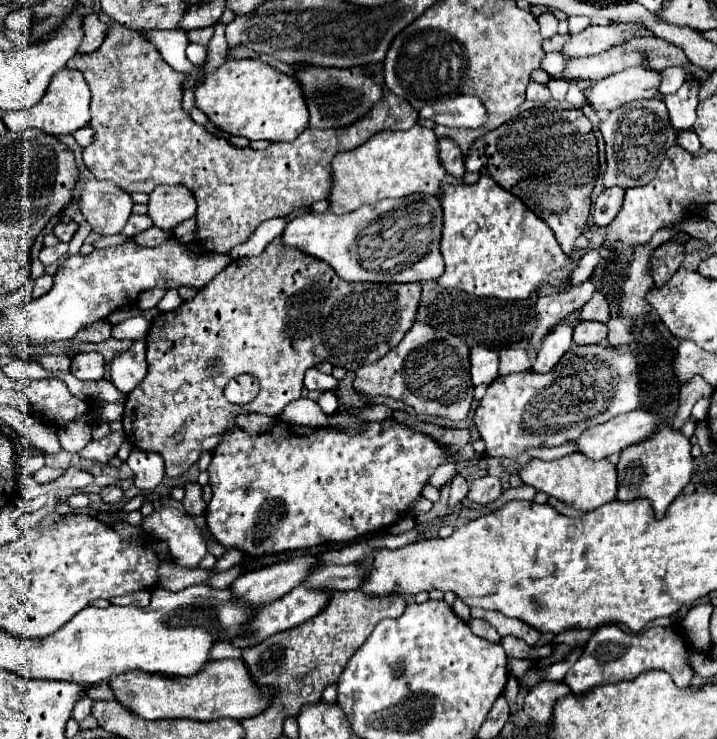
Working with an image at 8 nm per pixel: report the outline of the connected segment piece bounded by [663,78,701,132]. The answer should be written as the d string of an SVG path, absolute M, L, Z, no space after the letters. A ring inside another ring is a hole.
M699 78L695 80L695 84L685 82L675 94L667 94L663 100L669 108L669 118L671 118L671 124L675 126L677 132L693 130L695 108L699 104L699 98L697 98L699 86L701 86Z

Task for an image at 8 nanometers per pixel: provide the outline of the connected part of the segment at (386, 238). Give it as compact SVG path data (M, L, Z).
M411 194L361 206L353 214L303 214L291 220L283 244L327 262L347 282L423 282L443 274L439 238L443 228L441 202L429 194Z

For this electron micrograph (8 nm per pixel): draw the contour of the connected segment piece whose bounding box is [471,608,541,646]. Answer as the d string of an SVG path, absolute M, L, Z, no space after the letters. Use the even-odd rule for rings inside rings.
M473 608L471 610L473 618L485 618L501 636L515 636L525 640L529 646L535 646L539 642L539 632L531 626L527 626L525 622L517 620L517 618L509 618L501 612L489 612L489 610L481 610L481 608Z

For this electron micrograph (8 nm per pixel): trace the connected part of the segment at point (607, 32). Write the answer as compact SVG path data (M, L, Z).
M617 24L617 26L587 26L583 32L569 36L569 42L563 46L567 58L599 54L621 42L621 36L631 36L637 30L643 30L641 24Z

